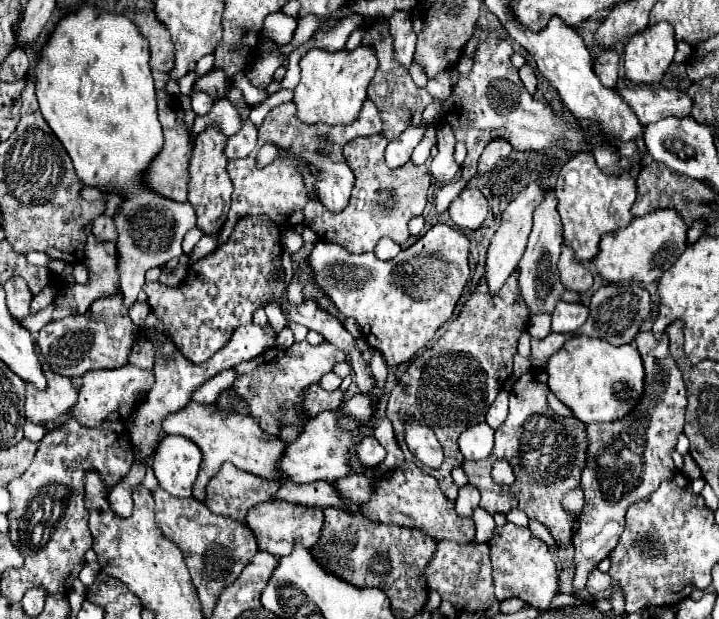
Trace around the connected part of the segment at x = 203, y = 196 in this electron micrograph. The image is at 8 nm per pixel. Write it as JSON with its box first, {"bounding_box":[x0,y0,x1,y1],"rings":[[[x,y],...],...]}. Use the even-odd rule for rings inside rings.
{"bounding_box":[189,126,231,234],"rings":[[[207,126],[201,134],[193,140],[193,156],[191,156],[191,168],[189,168],[189,202],[193,204],[197,212],[197,226],[205,234],[215,234],[223,228],[231,204],[231,180],[227,174],[227,162],[225,156],[225,140],[227,136],[217,126]]]}

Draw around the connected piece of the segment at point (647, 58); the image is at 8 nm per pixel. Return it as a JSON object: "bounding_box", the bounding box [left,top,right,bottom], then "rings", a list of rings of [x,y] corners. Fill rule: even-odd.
{"bounding_box":[625,22,675,84],"rings":[[[669,22],[647,26],[625,46],[625,76],[635,84],[659,84],[673,64],[675,36]]]}

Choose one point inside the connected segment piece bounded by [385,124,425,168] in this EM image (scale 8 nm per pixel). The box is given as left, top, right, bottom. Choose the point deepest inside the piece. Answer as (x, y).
(398, 152)

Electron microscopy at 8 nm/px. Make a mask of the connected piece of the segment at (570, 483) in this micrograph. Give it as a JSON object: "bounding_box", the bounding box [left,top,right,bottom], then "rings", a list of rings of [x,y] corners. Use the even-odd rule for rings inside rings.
{"bounding_box":[463,368,587,548],"rings":[[[533,368],[523,374],[509,394],[509,416],[495,430],[495,448],[487,460],[481,462],[463,462],[463,470],[473,486],[481,492],[481,508],[489,514],[507,514],[513,508],[525,510],[529,518],[539,520],[555,536],[559,548],[573,546],[573,524],[575,516],[565,512],[561,500],[565,492],[571,492],[579,486],[581,472],[585,468],[587,456],[587,434],[585,424],[577,418],[557,416],[547,406],[547,376],[545,370]],[[505,458],[513,462],[515,482],[507,488],[491,478],[491,464]]]}

